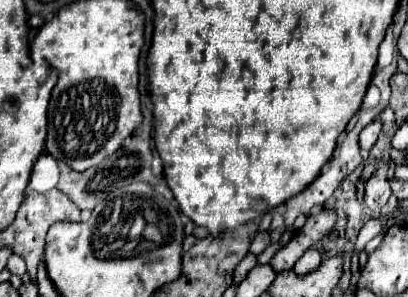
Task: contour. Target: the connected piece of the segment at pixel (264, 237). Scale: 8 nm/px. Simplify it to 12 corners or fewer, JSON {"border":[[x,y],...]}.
{"border":[[258,231],[250,253],[260,255],[270,245],[270,233]]}

